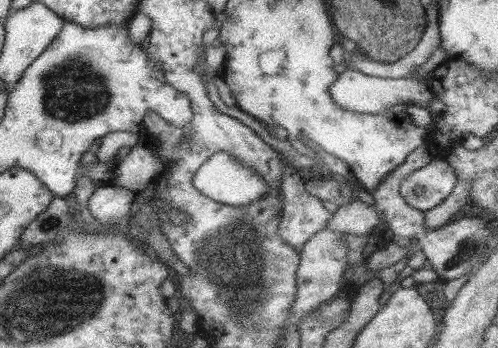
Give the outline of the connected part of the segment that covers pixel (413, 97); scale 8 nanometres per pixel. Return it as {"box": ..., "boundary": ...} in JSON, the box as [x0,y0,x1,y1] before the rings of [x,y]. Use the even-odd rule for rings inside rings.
{"box":[329,69,437,116],"boundary":[[[349,69],[339,74],[339,78],[333,81],[333,84],[329,87],[329,95],[331,99],[341,107],[341,109],[347,109],[347,111],[355,111],[355,113],[381,113],[385,109],[390,109],[393,105],[399,105],[403,103],[405,105],[417,105],[419,107],[427,108],[431,112],[431,116],[437,116],[437,112],[432,111],[431,101],[435,97],[433,93],[428,89],[429,84],[427,82],[419,83],[417,79],[411,77],[399,79],[373,77],[361,73],[361,71],[355,71],[355,69]]]}

